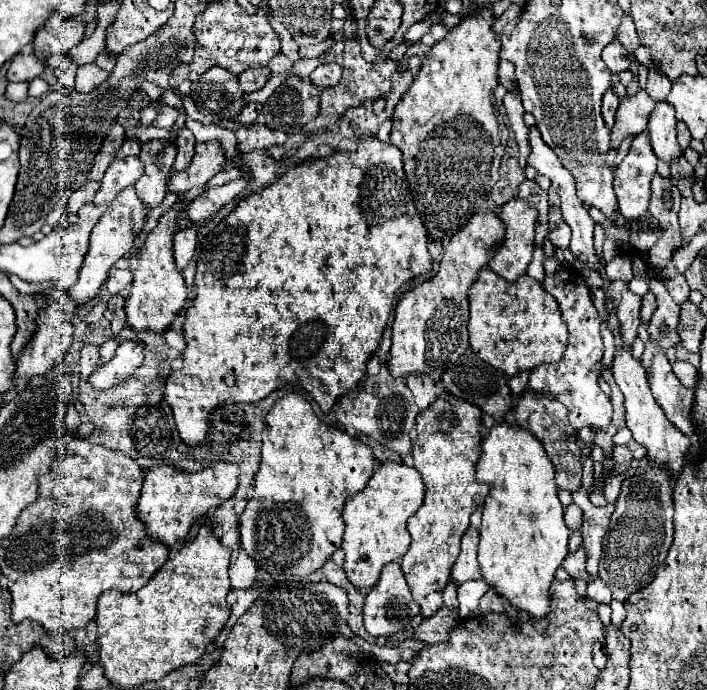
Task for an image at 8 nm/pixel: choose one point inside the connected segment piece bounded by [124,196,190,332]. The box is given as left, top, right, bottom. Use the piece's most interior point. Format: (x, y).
(158, 291)

